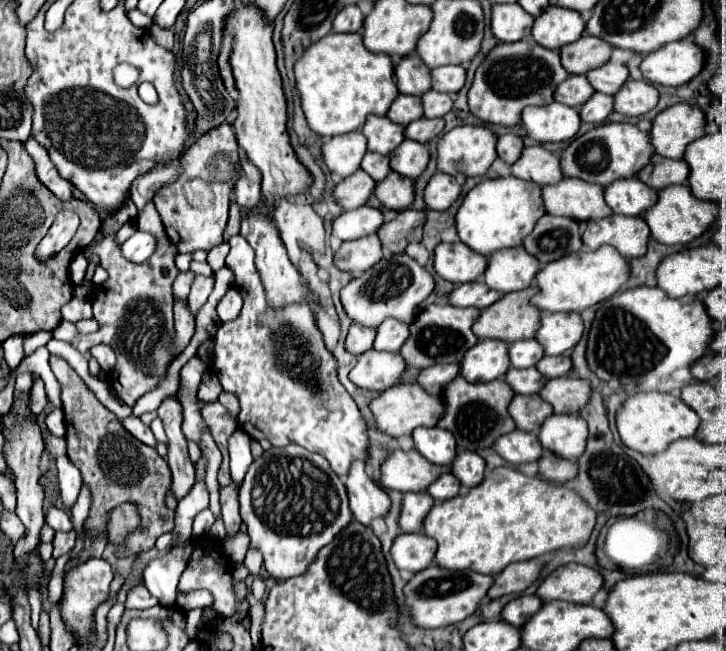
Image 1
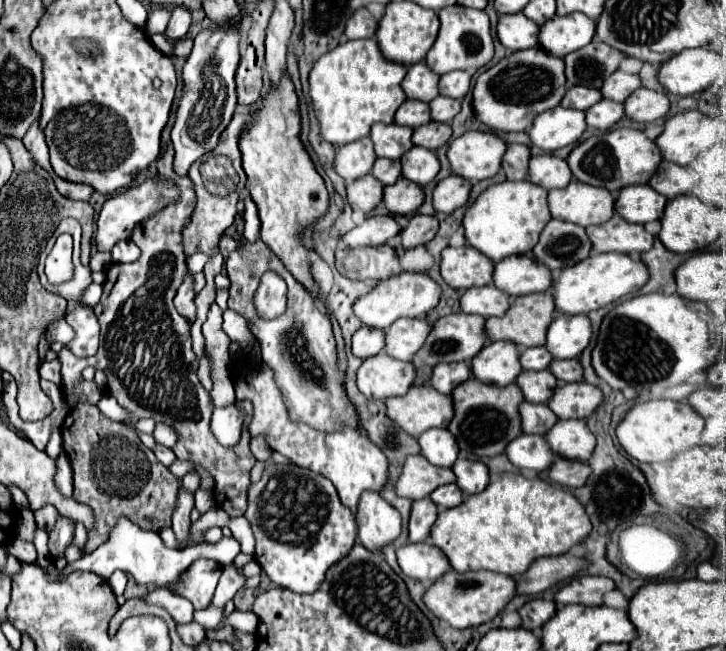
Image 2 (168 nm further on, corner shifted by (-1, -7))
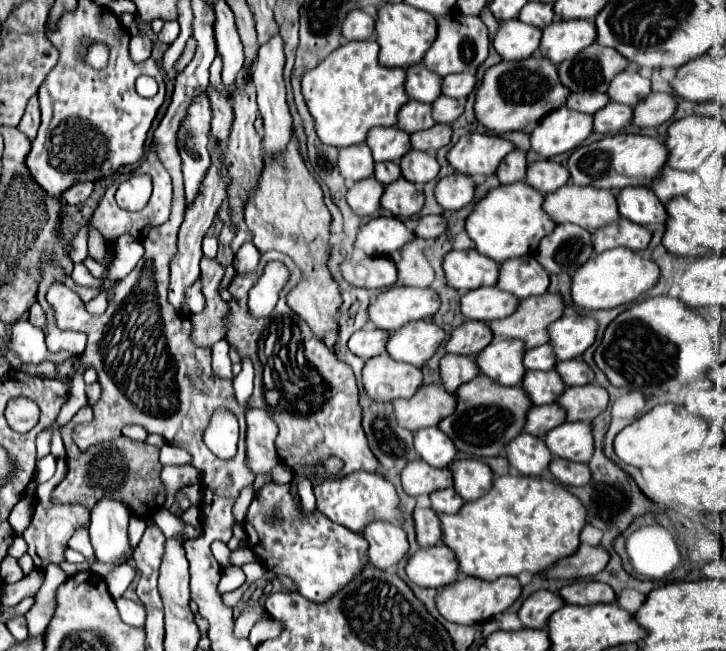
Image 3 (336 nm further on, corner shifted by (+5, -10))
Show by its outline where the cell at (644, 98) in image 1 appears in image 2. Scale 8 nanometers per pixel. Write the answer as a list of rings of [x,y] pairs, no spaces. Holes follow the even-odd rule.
[[[642,87],[626,99],[624,107],[626,107],[626,117],[630,117],[632,121],[650,123],[666,117],[666,113],[670,111],[670,101],[666,93],[658,93]]]

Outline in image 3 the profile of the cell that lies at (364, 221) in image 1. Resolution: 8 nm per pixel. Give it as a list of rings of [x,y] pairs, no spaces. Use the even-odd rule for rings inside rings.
[[[378,216],[360,226],[354,248],[368,256],[390,256],[410,240],[414,240],[414,232],[408,230],[402,220],[394,216]]]

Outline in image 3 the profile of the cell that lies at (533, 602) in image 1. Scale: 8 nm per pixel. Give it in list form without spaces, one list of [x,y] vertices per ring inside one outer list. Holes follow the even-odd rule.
[[[538,590],[524,600],[522,608],[518,610],[518,618],[524,624],[524,628],[546,628],[548,618],[562,606],[564,602],[560,600],[558,594],[552,594],[548,590]]]

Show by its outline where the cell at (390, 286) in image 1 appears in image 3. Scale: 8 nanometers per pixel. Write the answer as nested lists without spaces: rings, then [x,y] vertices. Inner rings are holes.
[[[392,286],[368,306],[368,320],[380,330],[396,330],[406,322],[430,318],[440,308],[440,298],[430,288]]]

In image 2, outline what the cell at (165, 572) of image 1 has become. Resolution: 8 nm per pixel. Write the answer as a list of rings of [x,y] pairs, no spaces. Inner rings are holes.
[[[118,517],[118,521],[116,521],[116,525],[112,527],[112,531],[110,531],[110,535],[108,535],[108,541],[104,541],[104,545],[100,545],[96,551],[92,551],[92,553],[88,553],[88,555],[82,555],[78,561],[74,561],[74,563],[68,563],[64,569],[56,569],[54,567],[54,563],[50,563],[50,567],[46,567],[44,569],[44,573],[46,573],[46,577],[48,577],[48,581],[62,581],[62,579],[66,579],[70,573],[74,573],[74,571],[90,571],[90,573],[96,573],[96,575],[100,575],[102,579],[108,579],[116,569],[120,569],[120,571],[126,571],[126,573],[130,573],[134,579],[136,579],[136,583],[140,583],[140,585],[148,585],[148,587],[166,587],[166,585],[170,585],[170,583],[174,583],[178,577],[180,577],[180,573],[184,573],[196,559],[200,559],[200,557],[206,557],[206,559],[214,559],[214,561],[218,561],[220,565],[228,565],[228,563],[232,563],[234,561],[234,557],[240,553],[240,545],[238,545],[238,541],[234,539],[234,537],[224,537],[222,541],[218,541],[218,543],[203,543],[197,545],[190,545],[186,547],[186,549],[168,549],[164,543],[162,543],[162,539],[160,539],[160,535],[158,533],[154,533],[154,531],[144,531],[144,529],[140,529],[136,523],[132,523],[130,519],[126,519],[126,517]]]

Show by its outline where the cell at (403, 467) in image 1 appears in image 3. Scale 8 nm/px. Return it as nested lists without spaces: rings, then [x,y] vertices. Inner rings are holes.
[[[412,460],[406,464],[406,468],[400,474],[402,488],[408,496],[420,496],[430,494],[434,490],[442,490],[452,486],[452,474],[448,468],[436,470],[424,460]]]

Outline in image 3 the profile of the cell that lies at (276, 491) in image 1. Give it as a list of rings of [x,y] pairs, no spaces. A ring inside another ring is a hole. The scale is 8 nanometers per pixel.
[[[266,482],[254,494],[244,530],[248,534],[248,546],[258,560],[276,576],[288,576],[298,592],[316,604],[328,600],[332,592],[338,592],[364,564],[368,564],[368,544],[364,544],[364,538],[332,522],[318,510],[306,512],[300,500],[290,492],[290,484]]]

